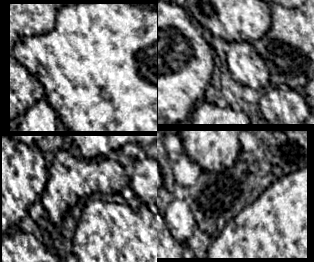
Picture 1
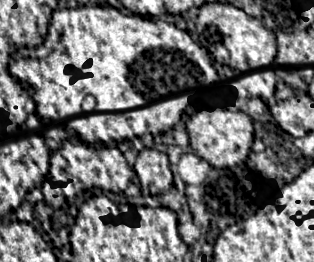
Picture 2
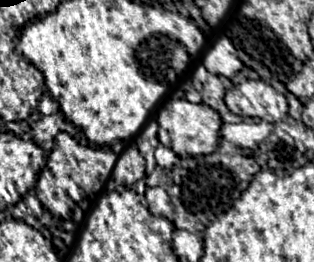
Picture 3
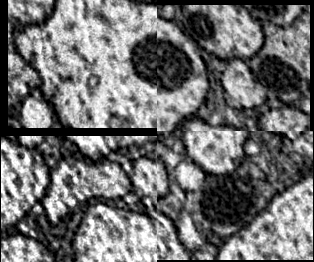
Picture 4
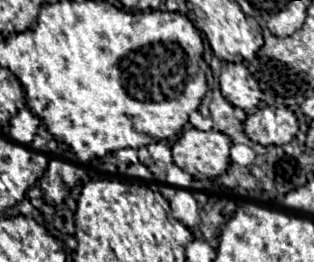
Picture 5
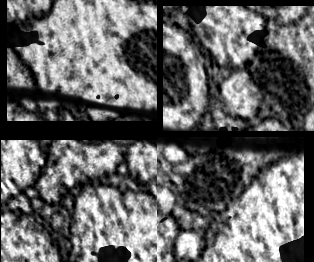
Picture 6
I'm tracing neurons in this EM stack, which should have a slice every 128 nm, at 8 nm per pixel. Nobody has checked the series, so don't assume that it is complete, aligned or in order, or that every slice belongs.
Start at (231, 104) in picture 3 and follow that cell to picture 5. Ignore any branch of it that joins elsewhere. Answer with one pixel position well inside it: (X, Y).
(271, 127)

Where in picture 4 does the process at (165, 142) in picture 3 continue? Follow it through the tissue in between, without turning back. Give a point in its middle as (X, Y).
(218, 146)

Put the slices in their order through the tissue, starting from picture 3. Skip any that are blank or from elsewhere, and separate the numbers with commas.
3, 6, 5, 1, 4, 2

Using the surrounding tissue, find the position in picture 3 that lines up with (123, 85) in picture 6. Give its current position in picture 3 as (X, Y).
(131, 96)

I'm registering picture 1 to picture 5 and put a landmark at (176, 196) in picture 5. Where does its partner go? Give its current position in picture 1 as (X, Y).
(168, 207)

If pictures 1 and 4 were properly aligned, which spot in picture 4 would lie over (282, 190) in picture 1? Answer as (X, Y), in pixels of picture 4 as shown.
(291, 195)

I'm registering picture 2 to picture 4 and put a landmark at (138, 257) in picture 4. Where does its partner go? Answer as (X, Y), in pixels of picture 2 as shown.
(133, 247)

